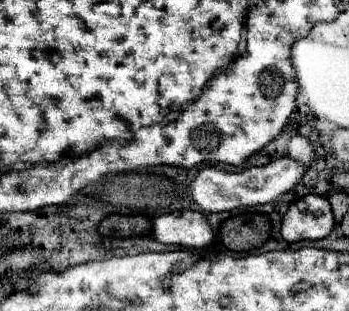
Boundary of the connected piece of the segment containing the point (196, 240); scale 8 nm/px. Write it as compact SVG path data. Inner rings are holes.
M186 210L180 214L162 214L152 222L154 238L162 244L186 248L204 248L212 240L212 230L202 212Z

